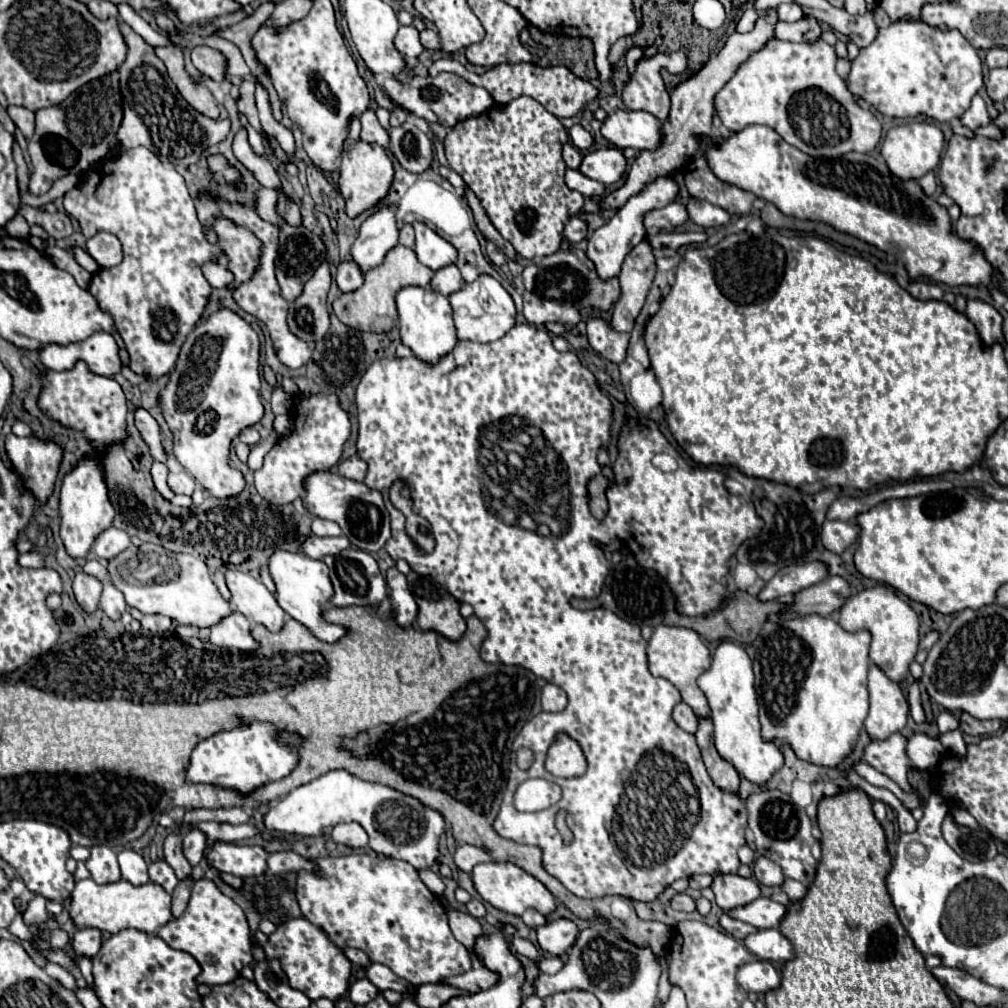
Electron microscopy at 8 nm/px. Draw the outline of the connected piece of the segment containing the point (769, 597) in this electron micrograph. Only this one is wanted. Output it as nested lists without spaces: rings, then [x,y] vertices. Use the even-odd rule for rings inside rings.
[[[819,561],[805,563],[805,565],[793,565],[793,567],[783,567],[773,579],[765,583],[757,599],[761,601],[773,601],[783,595],[793,595],[801,589],[807,589],[827,577],[827,567]]]

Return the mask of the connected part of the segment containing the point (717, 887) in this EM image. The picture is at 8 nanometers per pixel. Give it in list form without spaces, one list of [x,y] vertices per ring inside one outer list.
[[[713,875],[711,889],[715,893],[717,905],[723,911],[747,905],[757,897],[761,897],[759,883],[753,877],[741,877],[741,875]]]

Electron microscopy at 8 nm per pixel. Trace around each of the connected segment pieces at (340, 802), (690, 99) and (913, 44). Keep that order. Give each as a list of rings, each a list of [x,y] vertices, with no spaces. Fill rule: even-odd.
[[[329,771],[319,779],[293,789],[281,797],[277,807],[271,807],[263,823],[269,831],[291,835],[329,835],[339,821],[357,821],[369,835],[369,847],[385,857],[403,859],[415,869],[427,869],[437,859],[439,837],[445,829],[441,813],[425,807],[415,797],[399,793],[391,787],[369,783],[353,777],[347,771]]]
[[[767,9],[759,15],[755,29],[741,35],[741,33],[733,33],[731,37],[727,37],[725,45],[721,51],[713,53],[709,57],[709,61],[705,63],[705,67],[689,77],[687,81],[679,83],[673,91],[671,91],[671,113],[669,119],[661,125],[661,143],[657,149],[653,151],[641,151],[639,157],[635,159],[635,163],[631,165],[627,179],[623,183],[623,187],[619,187],[617,191],[613,191],[611,195],[603,197],[599,203],[599,209],[605,211],[617,211],[621,209],[633,195],[641,193],[641,187],[645,187],[645,183],[653,183],[653,179],[657,179],[657,175],[673,175],[677,173],[689,159],[693,159],[693,155],[699,153],[701,149],[701,137],[709,137],[711,133],[711,119],[713,119],[713,97],[715,93],[737,73],[737,69],[741,67],[741,63],[745,63],[745,59],[749,59],[749,55],[753,55],[753,51],[759,51],[761,47],[765,47],[765,43],[769,39],[773,39],[773,29],[777,23],[777,9]]]
[[[903,17],[897,23],[879,29],[875,41],[859,51],[859,55],[851,61],[851,73],[845,83],[855,97],[865,99],[881,115],[895,119],[911,119],[925,115],[933,121],[949,123],[953,119],[961,119],[961,115],[969,109],[973,95],[983,87],[981,71],[983,65],[975,47],[959,31],[941,31],[939,27],[929,27],[929,23],[921,19],[913,21],[909,17]]]

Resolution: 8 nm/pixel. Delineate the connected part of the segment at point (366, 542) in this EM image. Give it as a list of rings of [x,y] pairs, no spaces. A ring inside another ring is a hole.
[[[315,471],[313,475],[309,475],[305,479],[303,505],[311,515],[335,521],[341,527],[343,535],[357,549],[363,549],[363,551],[369,551],[369,553],[379,551],[387,543],[387,539],[391,537],[389,513],[387,513],[387,509],[383,505],[381,493],[375,491],[375,489],[369,489],[365,483],[345,479],[339,473]],[[335,485],[341,485],[341,489],[337,489]]]

